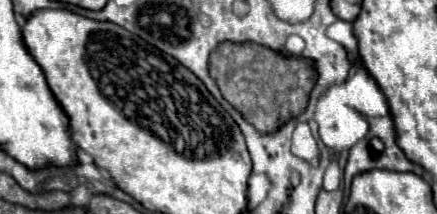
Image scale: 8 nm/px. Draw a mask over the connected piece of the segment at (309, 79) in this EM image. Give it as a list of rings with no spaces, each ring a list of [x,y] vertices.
[[[221,44],[211,56],[211,70],[225,100],[233,104],[259,132],[271,132],[285,120],[297,116],[297,112],[307,104],[307,94],[315,84],[315,74],[305,60],[283,58],[281,54],[257,44]]]

